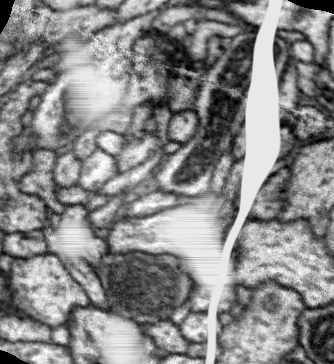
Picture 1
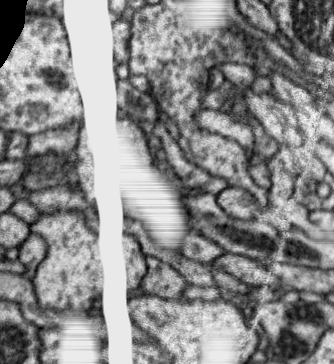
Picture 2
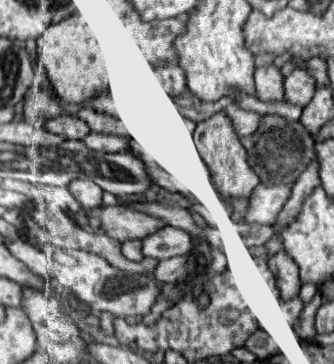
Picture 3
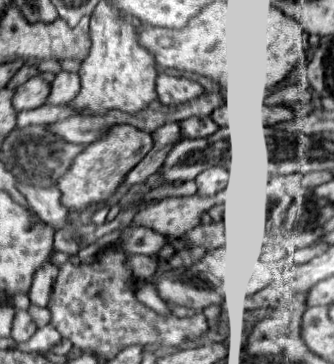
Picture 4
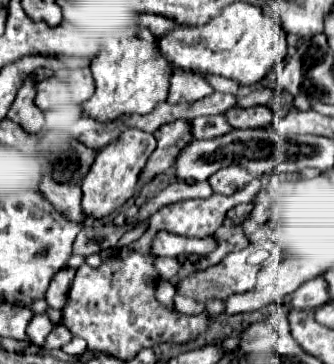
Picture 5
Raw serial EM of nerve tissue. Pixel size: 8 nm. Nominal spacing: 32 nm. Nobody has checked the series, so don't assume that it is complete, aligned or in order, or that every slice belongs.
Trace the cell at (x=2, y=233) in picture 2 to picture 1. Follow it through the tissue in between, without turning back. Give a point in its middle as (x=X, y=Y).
(x=197, y=327)

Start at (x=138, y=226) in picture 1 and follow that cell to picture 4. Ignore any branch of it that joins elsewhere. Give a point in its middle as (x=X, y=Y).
(x=98, y=176)

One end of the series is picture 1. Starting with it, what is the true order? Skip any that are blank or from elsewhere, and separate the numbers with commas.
1, 3, 4, 5, 2

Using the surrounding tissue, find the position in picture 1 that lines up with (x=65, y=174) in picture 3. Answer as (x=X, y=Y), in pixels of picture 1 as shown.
(x=205, y=114)

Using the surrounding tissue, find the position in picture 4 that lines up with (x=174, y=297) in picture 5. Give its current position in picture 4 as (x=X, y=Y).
(x=161, y=297)

